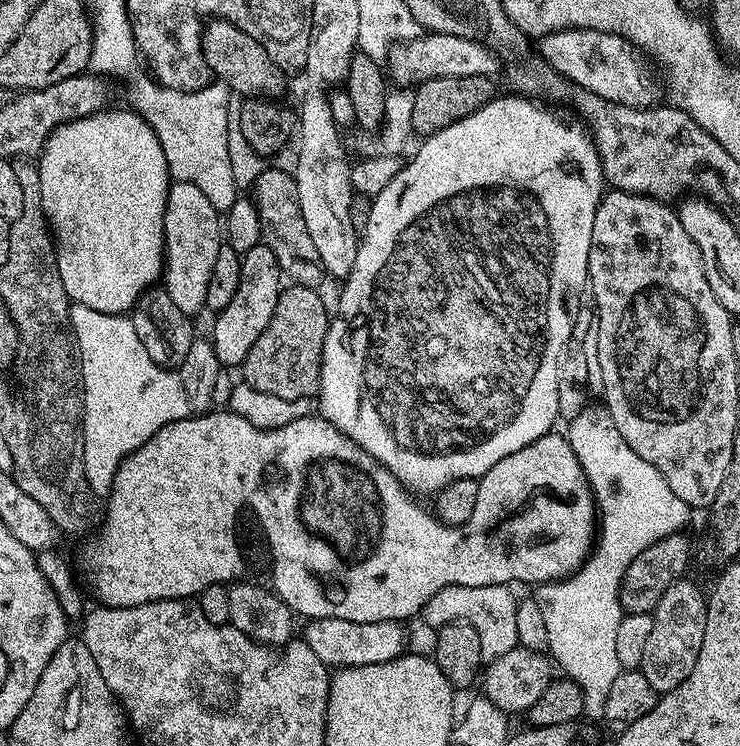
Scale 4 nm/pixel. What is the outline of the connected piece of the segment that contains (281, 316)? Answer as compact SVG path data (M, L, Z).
M293 283L281 291L270 326L262 330L258 342L246 354L242 365L243 383L283 400L307 400L319 393L322 346L328 333L330 308L316 291L315 287Z

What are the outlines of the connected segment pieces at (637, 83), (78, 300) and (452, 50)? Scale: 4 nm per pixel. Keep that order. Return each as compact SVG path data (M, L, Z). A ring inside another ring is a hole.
M566 28L563 32L550 32L539 37L538 44L539 55L554 71L572 84L598 94L598 98L631 108L651 108L659 101L656 100L659 96L661 99L662 88L656 85L653 65L644 64L645 57L618 34L589 28Z
M105 110L96 112L93 116L78 118L58 126L50 134L50 138L44 144L44 151L38 156L42 210L48 220L48 227L56 246L58 274L62 278L62 286L66 290L68 299L72 304L90 306L90 310L98 310L102 314L114 314L115 316L131 313L140 295L147 292L161 279L165 265L163 215L166 214L167 192L170 185L168 163L166 162L166 154L160 145L160 139L156 137L152 127L144 121L144 117L139 112L127 111L111 112L111 110Z
M434 32L421 35L419 40L403 41L389 51L386 57L386 68L389 73L400 76L401 85L416 86L434 78L470 78L471 76L491 76L496 73L496 56L493 49L478 43L476 40L458 38L454 34Z

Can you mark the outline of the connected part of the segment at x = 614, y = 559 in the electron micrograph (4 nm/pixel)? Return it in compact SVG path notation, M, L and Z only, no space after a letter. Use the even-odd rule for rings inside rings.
M589 406L578 414L567 425L566 439L574 450L582 470L586 474L588 484L592 487L592 499L596 501L598 513L598 535L595 537L588 559L577 572L562 580L553 580L551 584L538 584L534 588L534 598L542 610L542 619L546 625L547 655L558 665L565 677L573 680L584 695L585 713L603 713L606 694L610 694L610 686L614 686L614 678L622 671L618 662L618 626L625 616L624 607L620 605L620 580L626 574L630 562L646 550L646 546L654 546L662 538L681 531L688 520L690 509L682 502L670 486L666 486L666 478L646 458L638 458L634 450L618 434L618 426L614 426L614 418L610 418L608 409L603 406Z

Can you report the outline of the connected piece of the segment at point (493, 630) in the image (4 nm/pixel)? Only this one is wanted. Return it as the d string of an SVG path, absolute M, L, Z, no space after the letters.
M507 585L498 586L448 586L434 594L424 607L422 619L439 628L444 624L468 623L478 630L484 663L489 664L518 646L518 625L515 621L518 600Z

